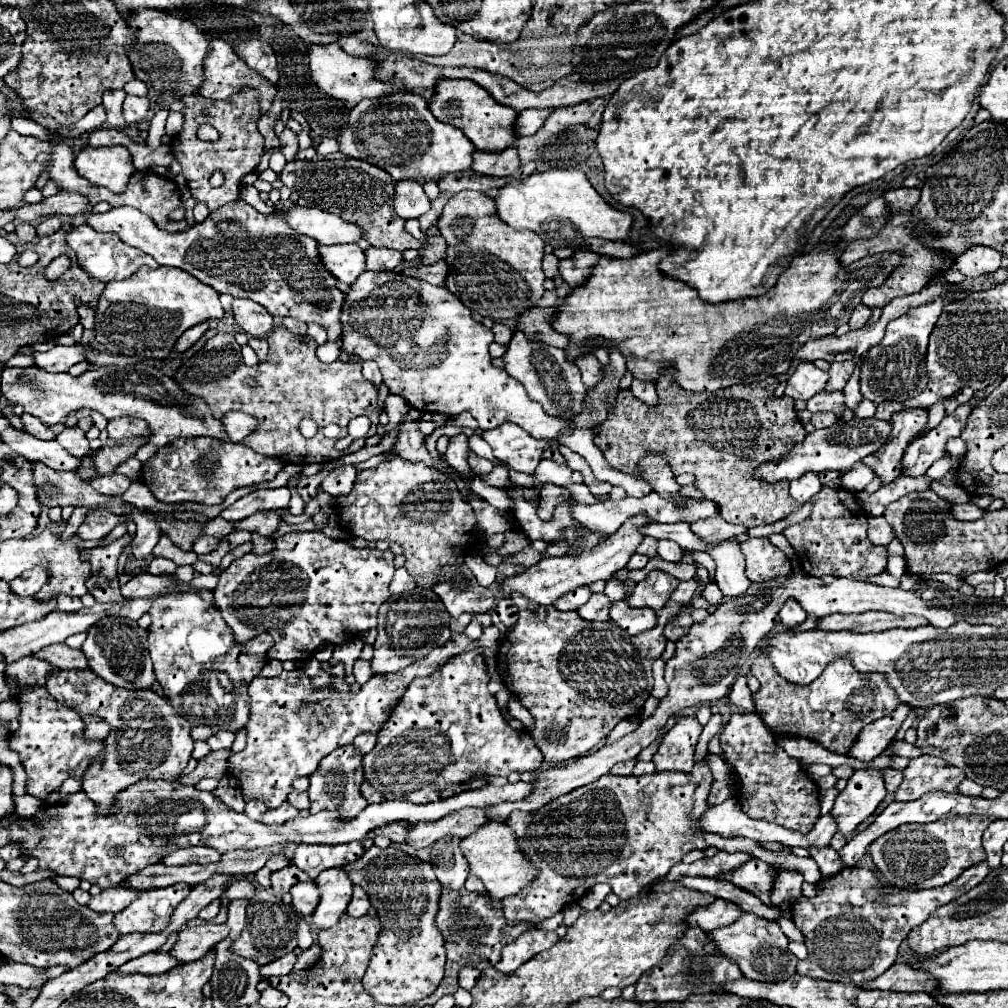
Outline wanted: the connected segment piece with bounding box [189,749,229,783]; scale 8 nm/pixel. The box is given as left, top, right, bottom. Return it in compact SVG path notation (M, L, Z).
M223 749L223 751L211 751L209 755L205 755L199 765L195 767L195 771L189 773L189 777L195 779L195 783L203 777L213 777L213 779L221 779L225 777L227 773L227 757L229 757L229 751Z

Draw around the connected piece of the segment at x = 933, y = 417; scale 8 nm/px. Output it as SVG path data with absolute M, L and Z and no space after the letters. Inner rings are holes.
M943 399L943 401L937 401L937 403L929 409L929 423L927 423L925 431L931 429L931 427L937 427L943 417L945 417L945 399Z

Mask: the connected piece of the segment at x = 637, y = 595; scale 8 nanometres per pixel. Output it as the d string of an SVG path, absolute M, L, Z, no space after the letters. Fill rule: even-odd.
M655 569L635 585L627 603L631 607L651 607L659 611L669 601L669 595L675 591L677 585L679 585L679 579L675 579L665 571Z

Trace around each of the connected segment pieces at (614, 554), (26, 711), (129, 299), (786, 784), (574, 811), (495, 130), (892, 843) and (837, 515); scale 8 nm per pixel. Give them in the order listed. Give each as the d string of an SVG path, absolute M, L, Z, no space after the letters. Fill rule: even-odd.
M633 517L629 521L623 523L623 527L617 531L617 535L611 535L609 539L603 539L597 547L583 551L579 555L563 555L563 557L547 557L541 559L539 563L527 567L525 573L519 575L511 575L505 577L505 581L501 583L501 595L503 597L511 597L513 593L523 595L525 599L537 603L537 605L553 605L555 599L559 599L561 595L575 591L581 585L589 585L595 583L599 579L609 579L615 571L623 569L629 561L629 557L635 553L635 547L639 545L639 541L643 539L643 535L637 531L637 527L647 525L649 521L645 517Z
M27 687L19 693L19 729L11 733L9 747L19 753L27 771L27 793L47 799L69 777L83 777L93 759L103 751L103 741L85 737L85 723L73 709L57 703L45 687Z
M141 267L129 279L107 283L95 311L95 335L111 353L165 359L183 331L209 319L219 321L221 317L223 307L213 287L193 279L193 275L181 269Z
M735 713L735 715L731 715L729 723L725 725L725 729L719 735L719 741L721 741L723 759L733 769L733 775L735 775L735 781L737 781L739 805L749 817L761 819L761 821L773 821L777 825L797 829L801 833L807 833L813 827L813 823L819 817L819 789L817 789L815 781L809 779L809 775L801 767L801 763L797 759L789 757L785 753L785 749L781 749L777 745L775 735L763 725L763 721L757 713Z
M703 761L695 765L691 773L665 771L665 773L651 773L651 775L639 775L639 777L603 775L601 779L585 787L579 787L577 791L571 791L569 795L563 795L561 799L553 799L553 803L547 803L545 807L537 811L513 811L513 815L509 815L507 819L507 825L515 831L517 845L523 851L525 859L529 859L529 863L539 873L517 895L501 899L505 919L509 923L515 923L515 921L541 923L557 915L559 911L563 911L567 905L577 903L583 897L583 893L587 893L595 883L609 883L613 893L619 899L631 899L643 887L665 879L669 869L677 865L685 853L693 849L707 849L707 847L717 847L727 853L745 851L769 865L789 867L801 873L807 883L817 883L821 879L821 871L817 871L817 863L813 863L811 857L797 857L791 851L769 851L755 839L747 839L747 837L721 839L721 835L701 831L697 823L701 821L701 815L709 809L709 803L707 803L709 791L711 791L711 771L707 763Z
M465 79L439 81L435 87L435 95L429 101L429 109L439 121L451 123L453 127L461 129L479 151L501 153L503 149L513 145L517 139L517 133L513 131L517 111L497 103L483 87L479 87L473 81L465 81Z
M955 815L933 823L907 823L901 825L877 841L871 843L869 853L877 869L893 887L899 889L931 889L941 887L961 875L971 865L985 861L985 851L981 847L981 835L989 821L979 815Z
M823 487L813 499L813 513L799 525L791 525L791 545L797 549L805 573L813 577L835 575L835 577L853 577L853 579L869 579L879 575L887 567L887 549L881 545L873 545L867 539L867 515L857 505L855 497L843 489Z

